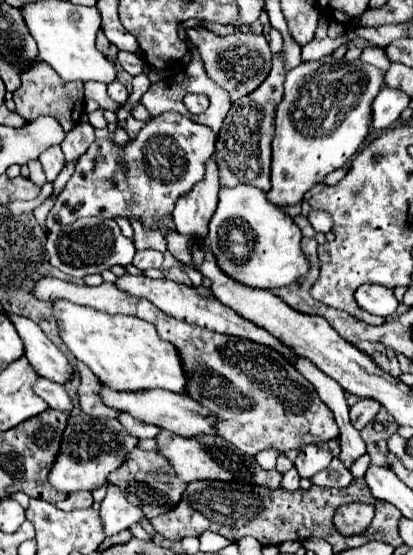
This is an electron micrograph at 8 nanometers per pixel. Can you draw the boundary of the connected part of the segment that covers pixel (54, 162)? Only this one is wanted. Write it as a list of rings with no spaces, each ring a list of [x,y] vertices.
[[[52,146],[52,148],[48,148],[46,152],[42,152],[42,156],[40,156],[38,160],[40,160],[42,168],[44,168],[44,174],[46,174],[48,182],[54,182],[54,178],[60,174],[60,170],[62,170],[64,164],[66,164],[60,146]]]

